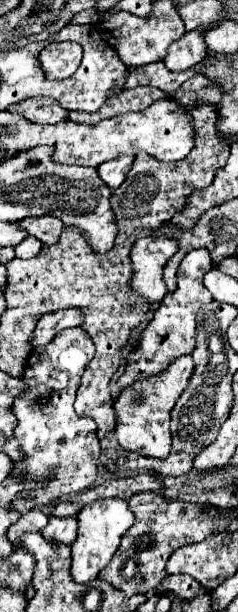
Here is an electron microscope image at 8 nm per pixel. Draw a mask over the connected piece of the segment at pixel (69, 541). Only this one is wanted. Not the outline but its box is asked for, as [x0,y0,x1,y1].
[41,517,77,545]

